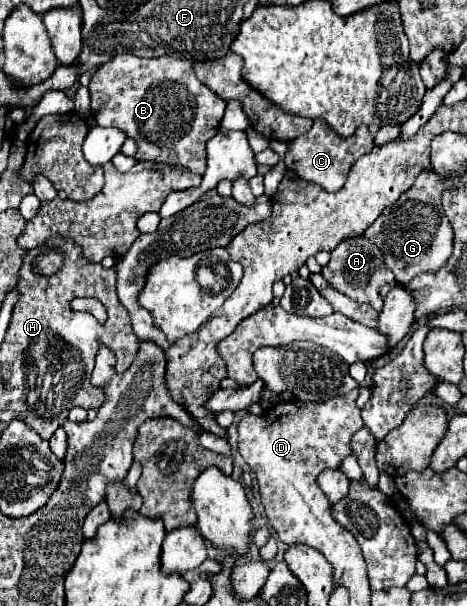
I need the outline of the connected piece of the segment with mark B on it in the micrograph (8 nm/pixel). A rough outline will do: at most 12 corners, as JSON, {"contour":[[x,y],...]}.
{"contour":[[119,54],[89,82],[135,160],[205,172],[225,100],[193,62]]}

